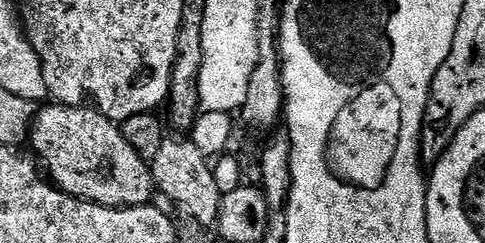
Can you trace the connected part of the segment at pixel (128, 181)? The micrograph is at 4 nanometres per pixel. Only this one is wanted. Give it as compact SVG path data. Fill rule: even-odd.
M88 104L82 106L51 105L45 105L36 114L31 125L30 141L32 140L33 148L40 153L39 161L56 189L80 198L84 202L96 202L100 206L146 206L153 201L152 193L156 194L158 189L151 165L146 161L145 155L139 154L128 143L123 129L117 123Z

